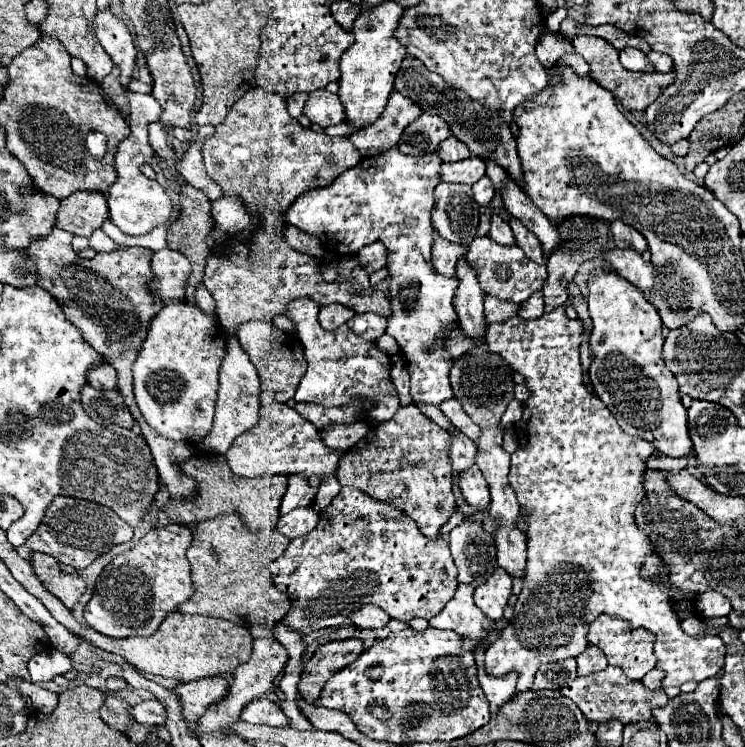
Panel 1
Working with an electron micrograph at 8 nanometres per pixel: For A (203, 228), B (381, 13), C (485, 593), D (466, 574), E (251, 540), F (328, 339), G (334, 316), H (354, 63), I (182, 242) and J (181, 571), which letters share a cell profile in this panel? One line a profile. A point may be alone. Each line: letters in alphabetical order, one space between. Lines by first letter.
A I
B H
C
D
E
F
G
J

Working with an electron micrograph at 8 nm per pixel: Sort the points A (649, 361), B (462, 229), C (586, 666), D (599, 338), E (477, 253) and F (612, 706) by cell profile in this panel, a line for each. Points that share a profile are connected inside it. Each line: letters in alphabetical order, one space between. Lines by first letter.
A D
B
C
E
F

